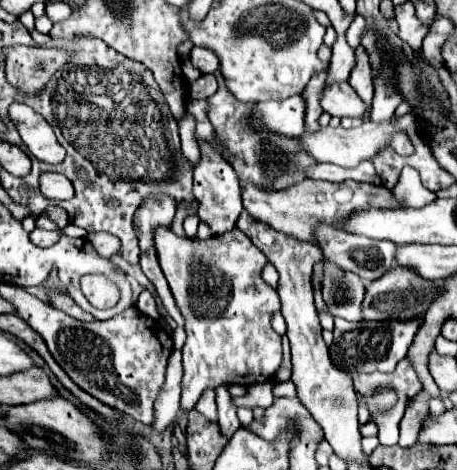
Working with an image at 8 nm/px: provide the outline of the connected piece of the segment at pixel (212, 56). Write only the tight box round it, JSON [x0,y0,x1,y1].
[190,47,218,73]

